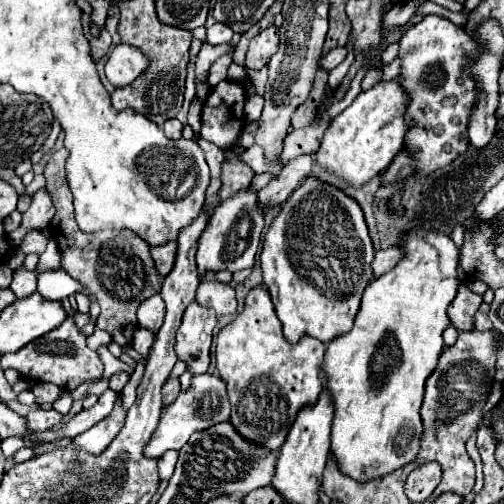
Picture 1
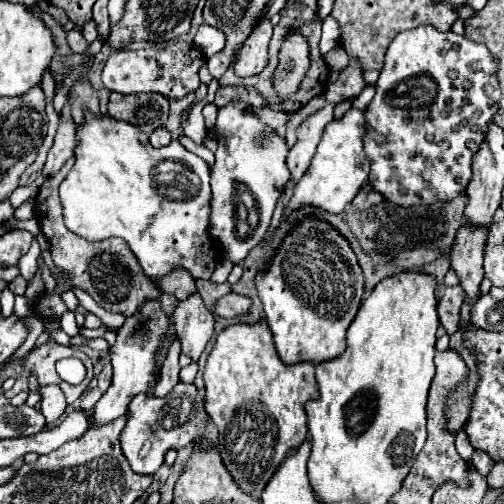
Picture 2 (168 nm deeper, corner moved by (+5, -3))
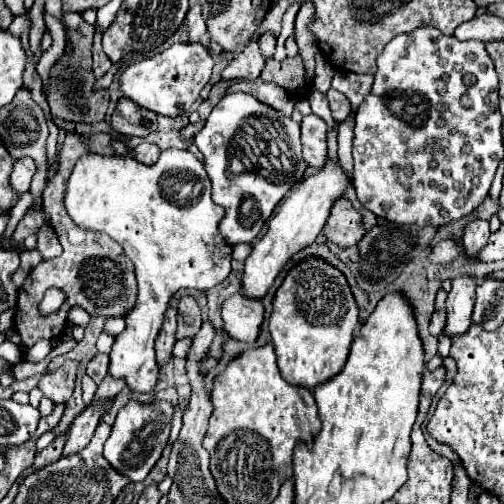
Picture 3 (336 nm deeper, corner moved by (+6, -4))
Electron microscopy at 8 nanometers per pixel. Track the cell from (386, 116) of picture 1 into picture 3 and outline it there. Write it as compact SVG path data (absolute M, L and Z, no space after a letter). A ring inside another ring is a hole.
M328 159L326 167L322 167L320 173L306 177L302 183L298 183L290 189L284 203L280 203L280 209L270 219L266 235L254 243L252 253L244 261L242 283L240 283L240 291L244 297L262 299L270 291L274 279L280 275L280 271L286 267L286 263L318 237L318 233L322 231L322 227L328 219L334 199L342 195L342 191L348 187L348 183L350 181L348 181L346 173L342 171L340 163L334 163Z

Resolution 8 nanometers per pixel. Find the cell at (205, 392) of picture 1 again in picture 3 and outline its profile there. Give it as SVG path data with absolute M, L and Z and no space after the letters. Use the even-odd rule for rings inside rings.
M130 401L126 407L122 407L114 421L112 433L104 443L104 457L112 465L112 469L134 483L144 481L154 463L160 459L162 449L168 441L168 427L172 423L172 413L174 407L166 401L150 405Z

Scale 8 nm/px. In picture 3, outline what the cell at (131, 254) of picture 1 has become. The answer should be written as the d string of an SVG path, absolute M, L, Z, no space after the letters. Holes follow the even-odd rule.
M67 133L64 140L64 147L60 151L60 171L54 177L52 183L46 185L42 193L42 209L50 213L50 225L56 231L60 245L64 247L64 253L58 259L40 261L26 277L24 285L18 289L18 305L14 313L14 331L22 337L22 343L18 345L20 353L26 355L26 351L42 337L46 339L58 339L62 335L62 329L68 323L68 311L72 307L82 307L90 315L104 315L104 317L116 317L120 313L126 313L134 307L138 289L136 289L136 275L134 265L124 255L122 247L114 243L112 237L100 231L82 229L78 227L64 207L64 195L66 195L66 181L74 169L74 163L86 155L86 153L100 153L100 155L116 155L116 151L110 145L108 134L99 133L90 139L80 139L74 133ZM58 287L64 289L68 299L62 305L62 309L54 315L42 317L38 313L38 303L46 289Z

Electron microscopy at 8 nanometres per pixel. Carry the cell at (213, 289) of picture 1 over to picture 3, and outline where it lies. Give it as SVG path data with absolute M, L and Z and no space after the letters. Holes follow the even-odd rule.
M232 295L222 305L224 329L238 341L254 343L260 335L264 321L264 305L256 299L246 299L244 295Z

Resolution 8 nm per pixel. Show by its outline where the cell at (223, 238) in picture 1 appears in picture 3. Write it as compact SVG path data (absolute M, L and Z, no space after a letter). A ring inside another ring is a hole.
M228 93L224 99L212 109L204 129L196 135L196 147L204 155L204 169L212 181L212 201L226 209L226 217L220 223L220 231L224 239L232 245L236 243L252 243L268 217L272 215L278 201L290 191L292 185L302 181L308 163L302 157L300 143L300 123L292 121L288 115L260 103L248 93Z

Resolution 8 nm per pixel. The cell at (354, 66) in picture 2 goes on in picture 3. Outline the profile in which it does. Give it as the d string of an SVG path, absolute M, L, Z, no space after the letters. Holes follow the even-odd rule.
M330 89L326 95L328 95L328 101L330 101L330 109L332 109L334 119L338 123L342 123L350 115L350 103L348 103L348 99L340 91L336 91L336 89Z

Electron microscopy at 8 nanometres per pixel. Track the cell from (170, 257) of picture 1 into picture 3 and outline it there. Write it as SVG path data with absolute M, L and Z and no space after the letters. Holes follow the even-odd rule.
M182 297L178 303L178 327L174 333L174 339L186 339L186 337L194 337L198 333L198 327L202 325L200 319L200 309L196 305L196 301L192 297Z

